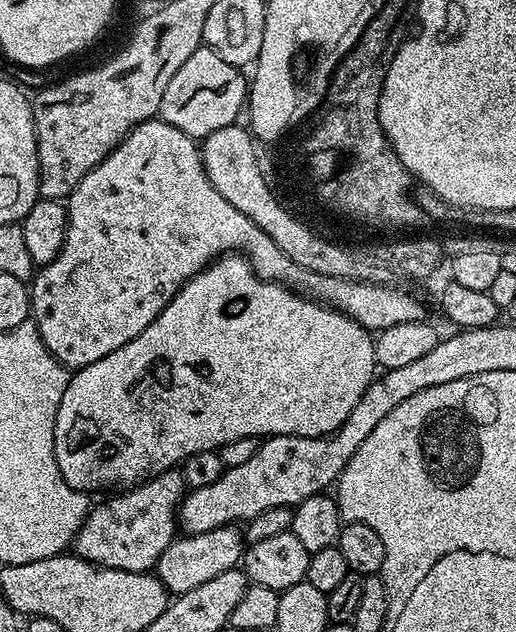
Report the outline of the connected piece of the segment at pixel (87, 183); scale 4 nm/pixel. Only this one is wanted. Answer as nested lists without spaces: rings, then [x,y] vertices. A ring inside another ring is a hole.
[[[159,118],[139,124],[133,132],[129,132],[125,136],[124,141],[106,159],[98,162],[98,166],[94,166],[94,170],[87,172],[78,182],[78,186],[72,191],[71,196],[67,197],[66,207],[68,209],[68,229],[66,238],[62,242],[62,250],[58,254],[58,258],[54,258],[54,262],[43,265],[35,273],[30,284],[32,301],[30,320],[35,324],[46,350],[50,350],[50,354],[54,354],[57,362],[69,370],[90,366],[90,362],[98,362],[98,358],[106,358],[106,354],[110,354],[114,350],[126,346],[126,342],[138,338],[138,334],[142,334],[142,330],[146,330],[146,326],[150,326],[150,322],[154,322],[154,318],[158,318],[158,314],[162,314],[162,310],[176,297],[176,292],[187,280],[194,278],[201,270],[225,254],[243,254],[252,269],[256,271],[257,276],[262,277],[263,280],[275,280],[277,284],[303,290],[319,303],[336,308],[339,312],[345,312],[351,320],[358,322],[373,334],[386,330],[390,326],[399,326],[401,322],[418,322],[425,319],[426,316],[424,304],[418,297],[411,296],[410,293],[403,292],[400,288],[392,288],[391,283],[374,284],[370,280],[347,280],[337,276],[314,274],[310,270],[299,268],[290,258],[286,258],[286,254],[282,254],[282,250],[278,250],[278,246],[274,242],[274,238],[270,238],[270,234],[263,232],[253,220],[246,218],[246,214],[242,214],[242,210],[230,206],[230,202],[226,202],[226,198],[222,198],[222,194],[218,194],[218,190],[210,182],[208,172],[204,169],[201,145],[193,137],[182,134],[182,130],[170,126]]]

